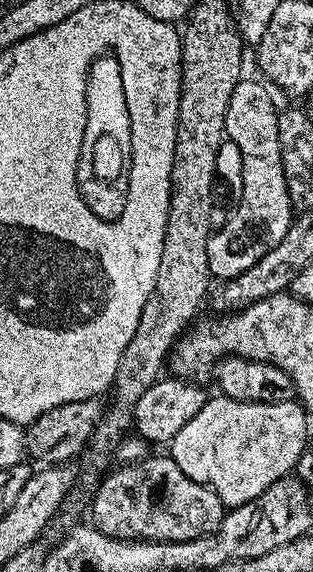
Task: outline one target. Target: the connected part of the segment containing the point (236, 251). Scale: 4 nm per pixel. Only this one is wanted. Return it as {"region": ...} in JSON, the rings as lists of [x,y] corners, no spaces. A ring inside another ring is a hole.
{"region":[[[240,79],[237,89],[233,89],[233,97],[229,99],[226,138],[230,142],[232,139],[239,150],[239,163],[243,166],[243,200],[236,205],[227,224],[220,231],[218,228],[207,243],[209,269],[219,281],[237,277],[245,273],[249,265],[257,265],[257,261],[261,261],[261,257],[265,257],[265,253],[285,237],[293,218],[277,137],[279,111],[271,100],[272,92],[256,79]]]}

